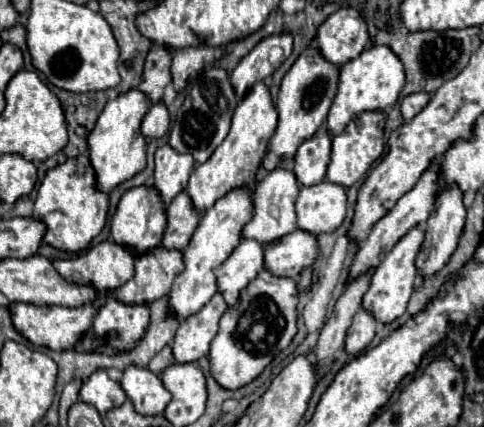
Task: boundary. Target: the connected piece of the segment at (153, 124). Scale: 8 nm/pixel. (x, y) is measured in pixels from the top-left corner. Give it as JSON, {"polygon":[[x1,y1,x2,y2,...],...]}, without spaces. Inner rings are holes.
{"polygon":[[163,102,151,104,141,122,141,134,145,138,161,138,169,130,169,112]]}

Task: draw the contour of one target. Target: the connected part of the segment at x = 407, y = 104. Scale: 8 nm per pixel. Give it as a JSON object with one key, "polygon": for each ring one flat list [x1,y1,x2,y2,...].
{"polygon":[[423,92,405,96,405,98,401,100,401,114,403,114,403,118,405,118,405,120,411,120,415,114,419,114,419,112,427,106,429,98,431,98,431,94,423,94]]}

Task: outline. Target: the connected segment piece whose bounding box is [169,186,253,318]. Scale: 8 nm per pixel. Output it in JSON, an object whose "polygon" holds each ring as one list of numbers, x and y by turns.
{"polygon":[[247,186,233,188,231,192,227,192,223,198,219,198,203,214,203,218,201,218,201,222,199,222,189,246,183,250,185,270,175,278,173,290,169,294,169,298,171,298,169,306,171,306,175,316,187,318,187,316,199,312,211,300,211,296,217,292,215,270,229,258,229,254,235,250,235,246,239,246,241,230,253,216,251,198,253,198,251,188,247,188]]}

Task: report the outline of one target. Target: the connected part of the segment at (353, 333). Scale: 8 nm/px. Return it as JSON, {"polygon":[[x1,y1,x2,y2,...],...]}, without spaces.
{"polygon":[[359,310,353,318,351,328,347,330,347,352,357,356,361,350,365,350,375,336,375,328,377,328,375,318,371,318,367,310]]}

